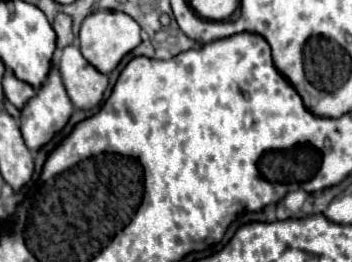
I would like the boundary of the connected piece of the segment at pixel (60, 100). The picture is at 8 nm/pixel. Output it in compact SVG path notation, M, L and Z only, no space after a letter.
M51 69L37 95L21 109L21 135L25 145L31 151L39 151L67 125L73 111L57 69Z

